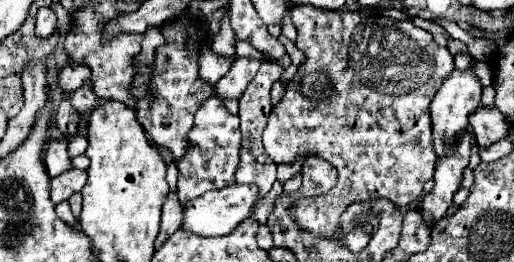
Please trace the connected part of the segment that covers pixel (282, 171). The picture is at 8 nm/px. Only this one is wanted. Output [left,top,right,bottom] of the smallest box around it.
[277,154,307,182]

